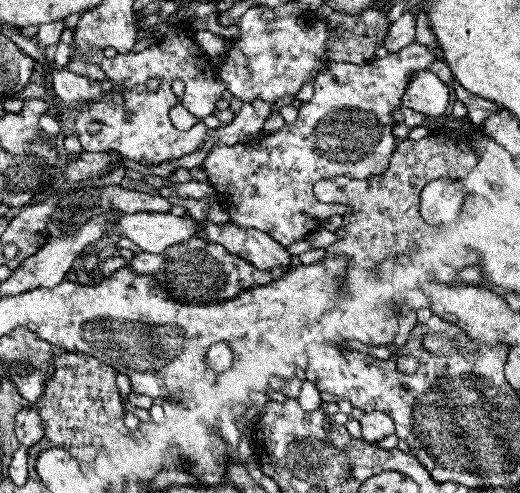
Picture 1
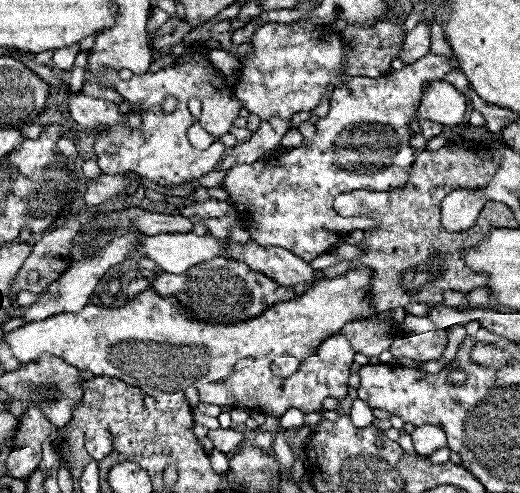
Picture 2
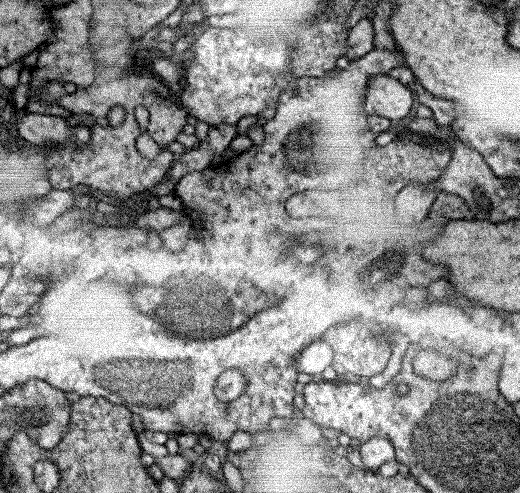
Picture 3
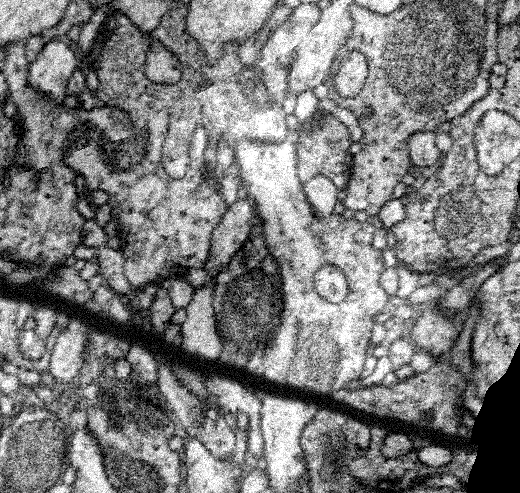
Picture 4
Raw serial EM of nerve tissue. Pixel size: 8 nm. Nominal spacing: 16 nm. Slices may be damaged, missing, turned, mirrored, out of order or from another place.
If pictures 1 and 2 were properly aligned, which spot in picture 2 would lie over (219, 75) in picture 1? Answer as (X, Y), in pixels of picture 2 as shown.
(235, 93)

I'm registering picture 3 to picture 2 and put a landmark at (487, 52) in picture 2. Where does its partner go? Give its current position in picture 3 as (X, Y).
(430, 45)

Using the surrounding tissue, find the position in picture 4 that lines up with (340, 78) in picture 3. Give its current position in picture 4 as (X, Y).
(23, 116)

